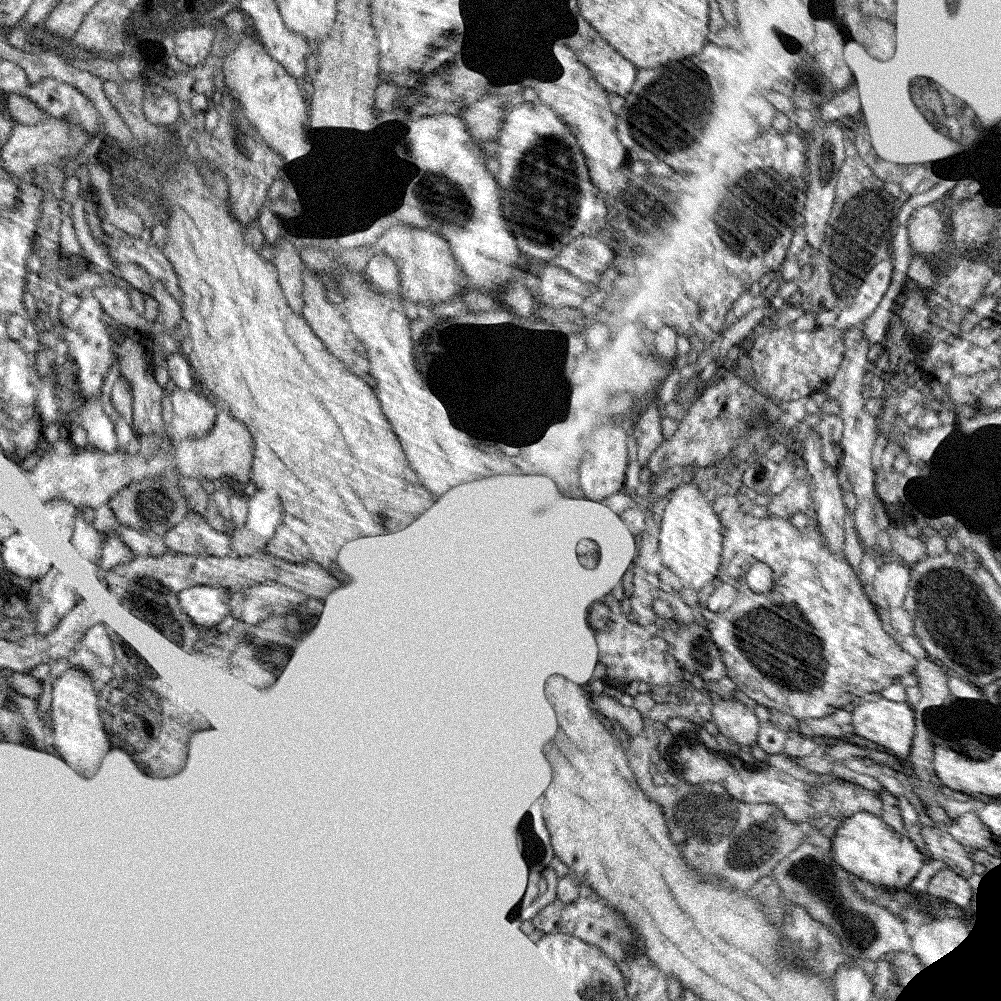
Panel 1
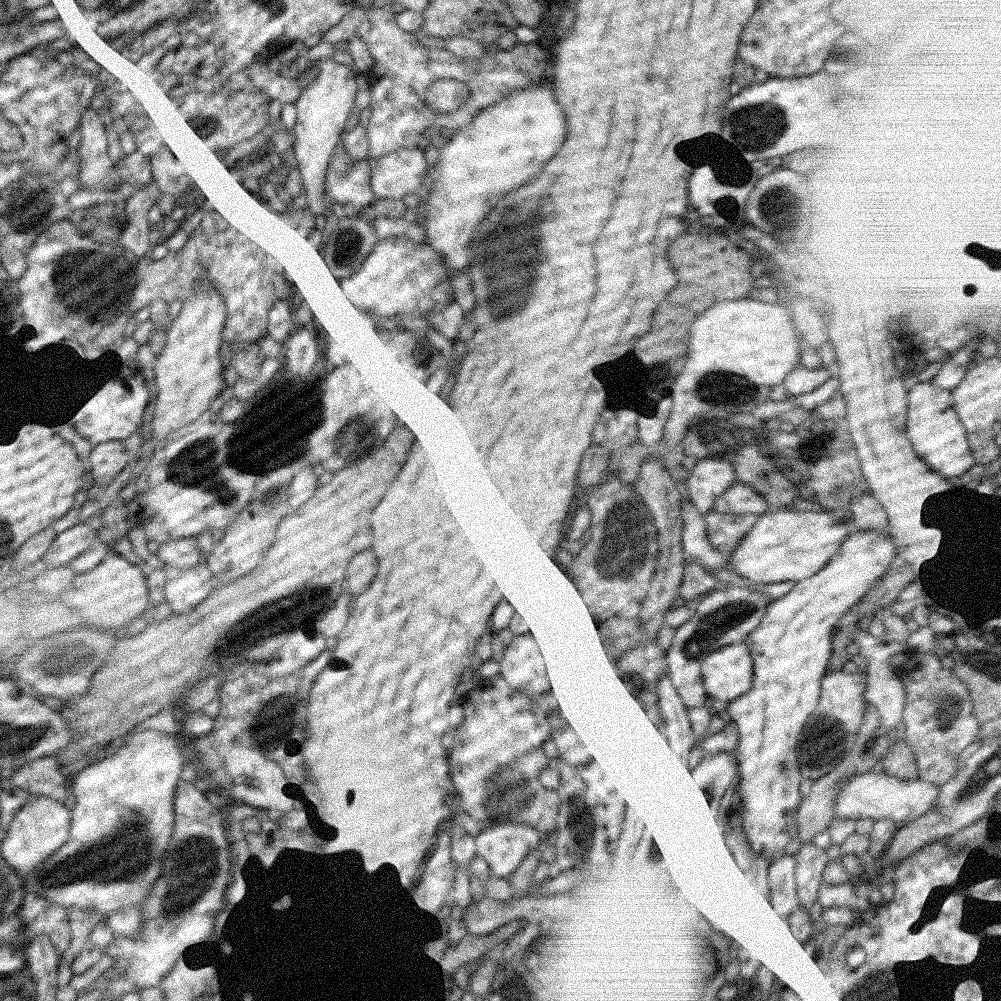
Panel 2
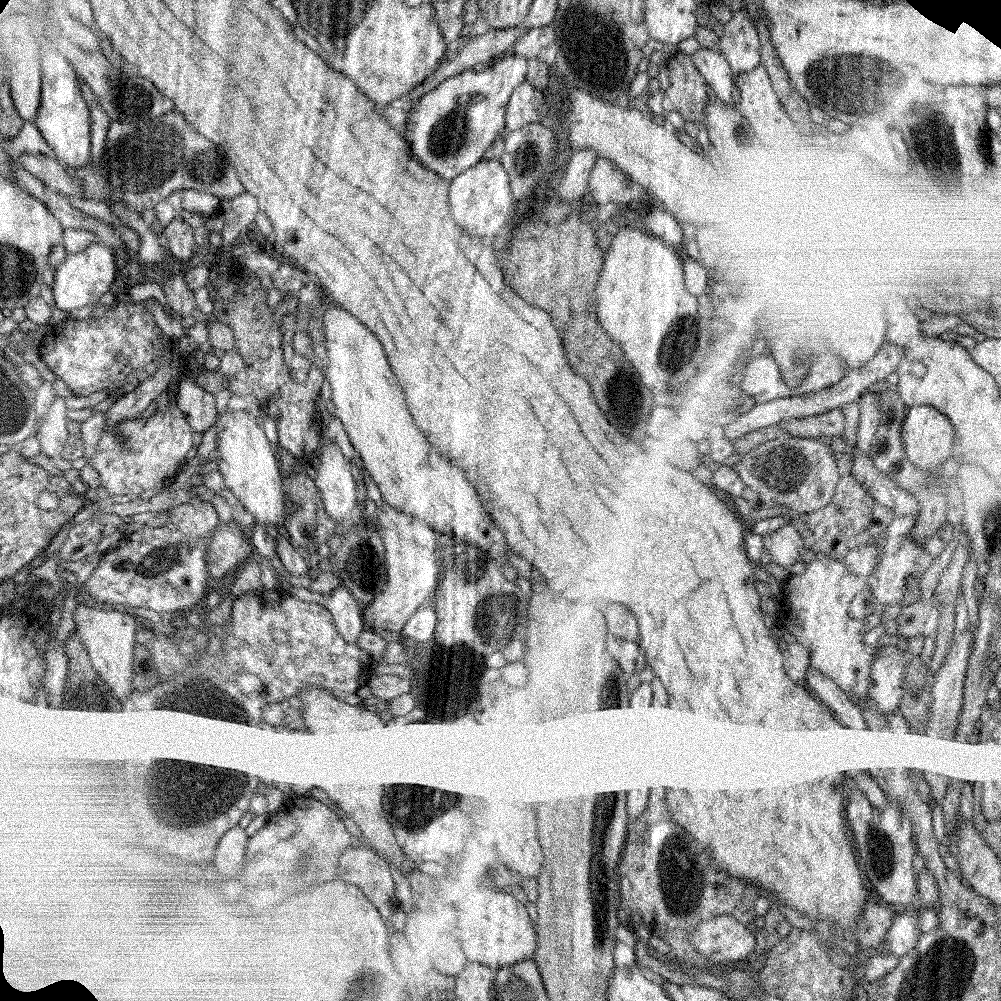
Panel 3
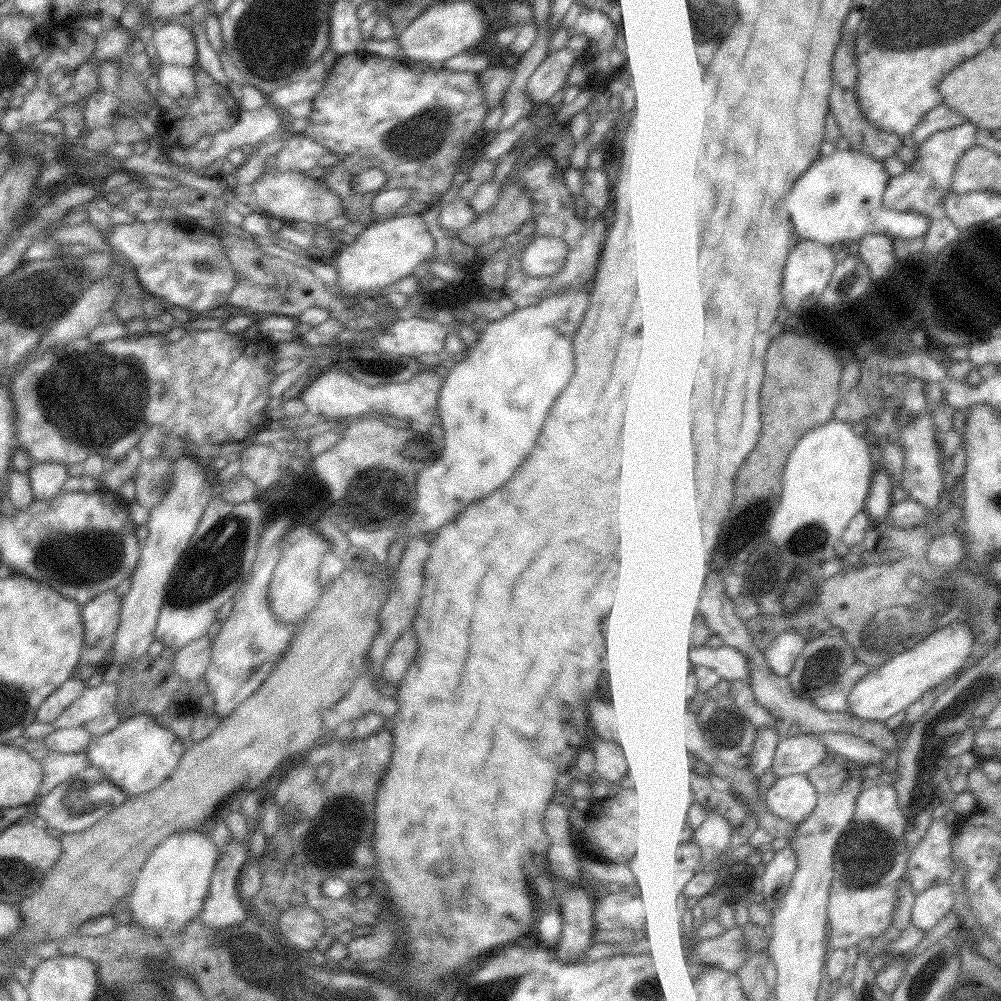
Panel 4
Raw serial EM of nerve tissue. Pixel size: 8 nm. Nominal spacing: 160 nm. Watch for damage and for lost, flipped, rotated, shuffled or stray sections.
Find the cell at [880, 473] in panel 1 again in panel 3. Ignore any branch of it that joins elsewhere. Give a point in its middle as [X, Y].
[26, 529]

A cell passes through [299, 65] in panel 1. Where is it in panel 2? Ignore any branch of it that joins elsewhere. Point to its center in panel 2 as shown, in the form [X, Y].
[178, 915]

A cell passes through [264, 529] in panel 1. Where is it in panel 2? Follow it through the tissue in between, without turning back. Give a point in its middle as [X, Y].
[694, 543]

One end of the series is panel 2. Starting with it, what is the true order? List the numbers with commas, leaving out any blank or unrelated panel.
2, 3, 4, 1

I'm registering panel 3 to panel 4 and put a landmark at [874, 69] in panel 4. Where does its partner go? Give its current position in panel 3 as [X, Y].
[363, 44]

